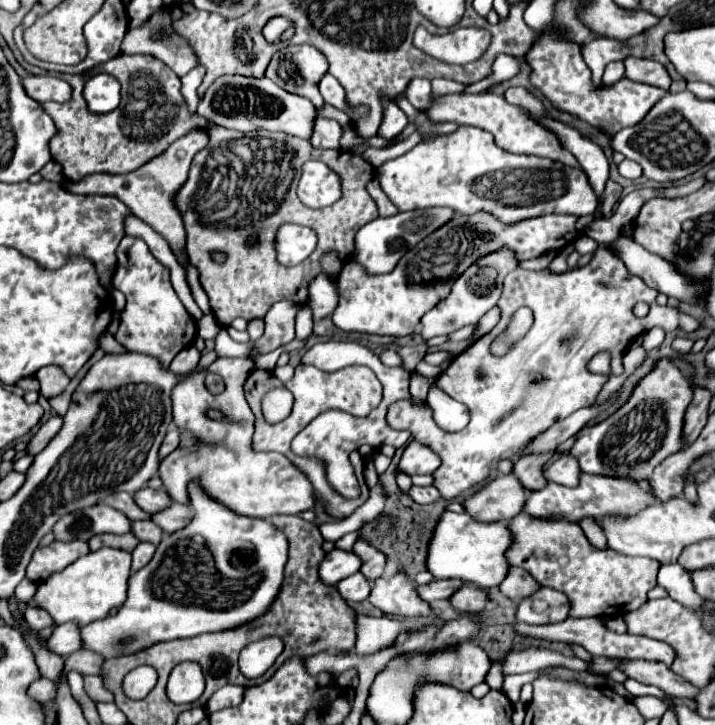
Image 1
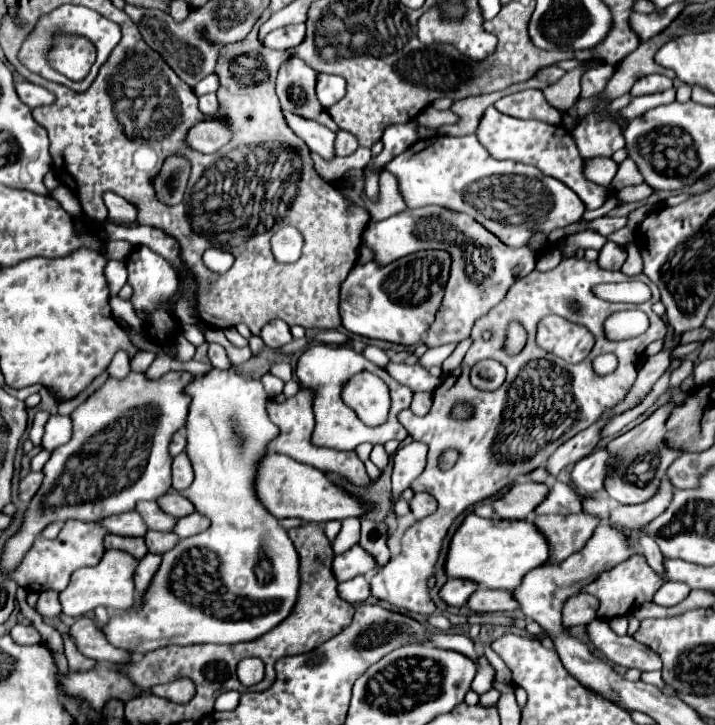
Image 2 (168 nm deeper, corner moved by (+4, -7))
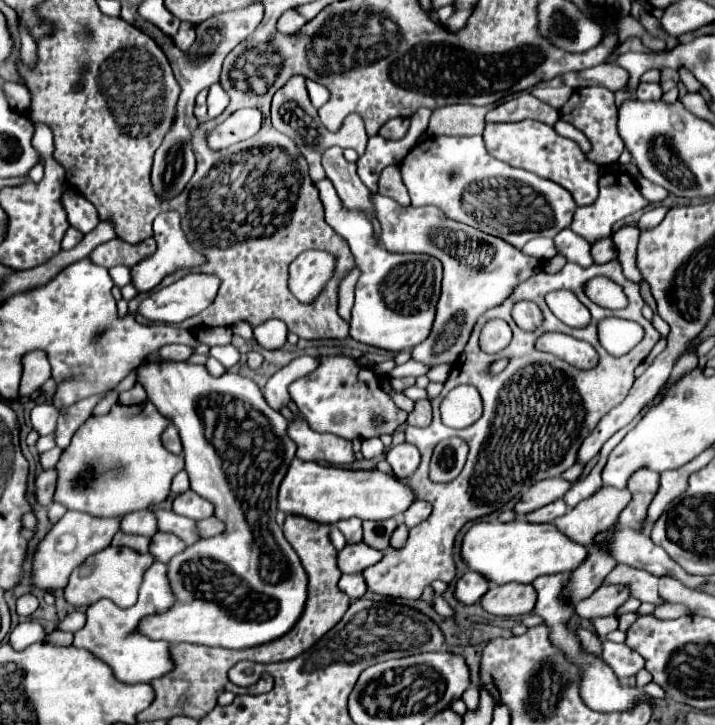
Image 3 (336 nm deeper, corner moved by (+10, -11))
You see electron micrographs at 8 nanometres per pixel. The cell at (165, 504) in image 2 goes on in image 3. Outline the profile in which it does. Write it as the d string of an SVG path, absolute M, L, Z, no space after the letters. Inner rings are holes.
M186 491L174 499L172 511L178 515L184 515L184 517L190 517L194 521L202 521L202 519L214 515L214 505L208 503L206 499L202 499L200 495L196 495L194 491Z

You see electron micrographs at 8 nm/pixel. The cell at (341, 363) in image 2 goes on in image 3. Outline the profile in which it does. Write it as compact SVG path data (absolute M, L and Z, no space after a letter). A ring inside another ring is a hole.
M320 357L316 371L296 379L290 385L290 397L298 405L310 429L318 433L334 433L344 439L370 439L382 433L394 433L398 425L406 423L406 411L398 409L394 401L382 391L380 379L368 367L356 367L352 357ZM374 419L382 419L376 423Z

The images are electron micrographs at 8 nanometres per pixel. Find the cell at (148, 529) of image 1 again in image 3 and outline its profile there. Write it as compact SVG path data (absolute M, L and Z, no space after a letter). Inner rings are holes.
M156 533L152 537L152 547L150 553L156 557L156 561L160 563L168 563L174 555L182 553L186 549L186 543L182 539L178 539L172 533Z

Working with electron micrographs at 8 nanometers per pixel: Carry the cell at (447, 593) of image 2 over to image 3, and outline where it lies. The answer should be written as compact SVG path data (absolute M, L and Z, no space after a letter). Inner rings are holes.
M468 571L456 585L456 599L466 603L466 605L472 605L472 603L478 603L482 599L482 595L490 589L490 583L488 579L484 579L484 575L476 573L476 571Z

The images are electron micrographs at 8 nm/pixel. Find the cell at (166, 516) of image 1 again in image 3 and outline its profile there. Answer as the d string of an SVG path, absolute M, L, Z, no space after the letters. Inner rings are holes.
M208 517L204 521L198 521L198 531L202 537L214 537L224 531L224 523L218 517Z

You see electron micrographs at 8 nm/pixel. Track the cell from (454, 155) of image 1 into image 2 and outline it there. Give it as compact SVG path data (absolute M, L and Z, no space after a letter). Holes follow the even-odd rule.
M434 135L434 137L428 137L426 141L418 139L418 143L410 145L410 149L406 149L402 155L394 157L384 169L398 179L400 195L406 201L406 207L414 209L414 207L426 207L426 205L440 205L452 211L462 211L470 215L474 221L478 221L480 225L484 225L508 247L524 247L534 231L554 231L554 229L566 227L570 223L580 221L586 211L580 197L562 181L544 175L540 169L532 165L494 159L480 145L476 135L466 135L466 137Z

